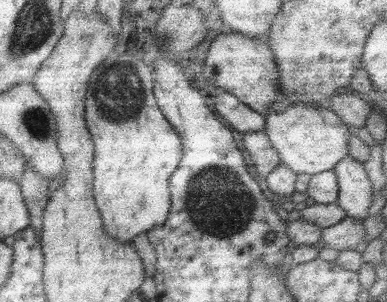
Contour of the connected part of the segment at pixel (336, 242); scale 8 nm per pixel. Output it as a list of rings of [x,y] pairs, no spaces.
[[[347,216],[338,223],[321,228],[320,231],[320,243],[337,253],[345,250],[359,250],[362,239],[364,239],[364,226],[361,220]]]

